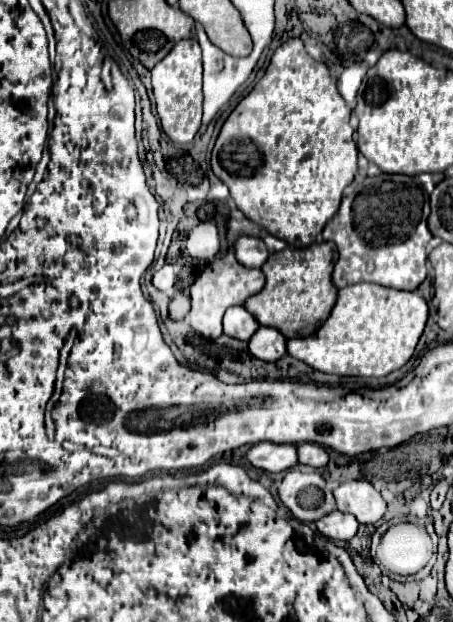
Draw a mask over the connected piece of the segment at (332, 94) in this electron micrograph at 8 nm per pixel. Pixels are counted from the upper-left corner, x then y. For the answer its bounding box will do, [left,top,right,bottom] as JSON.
[211,38,357,248]

